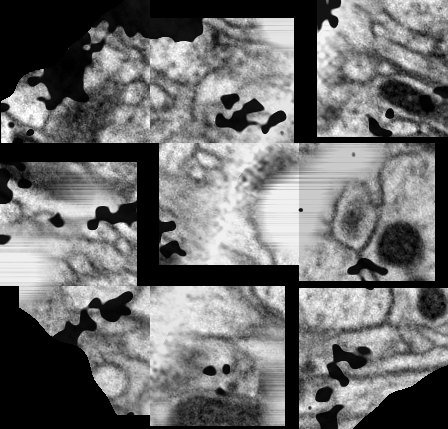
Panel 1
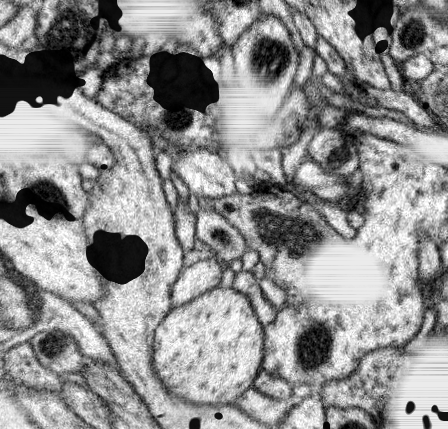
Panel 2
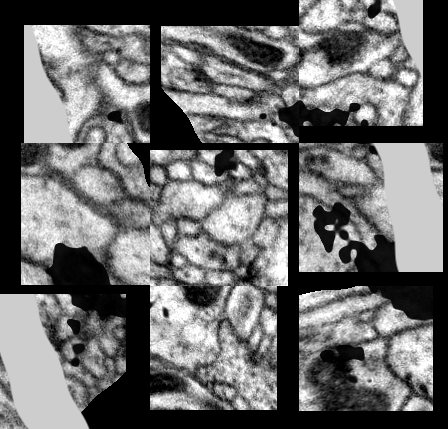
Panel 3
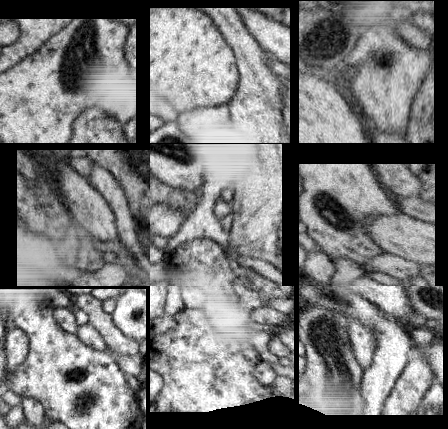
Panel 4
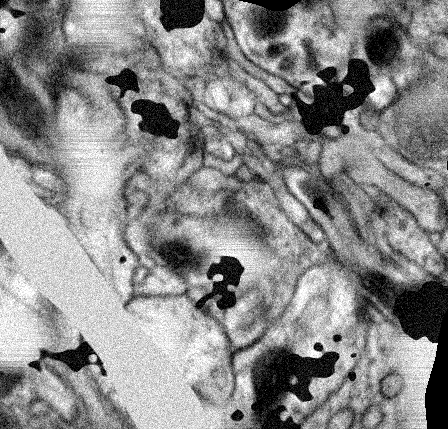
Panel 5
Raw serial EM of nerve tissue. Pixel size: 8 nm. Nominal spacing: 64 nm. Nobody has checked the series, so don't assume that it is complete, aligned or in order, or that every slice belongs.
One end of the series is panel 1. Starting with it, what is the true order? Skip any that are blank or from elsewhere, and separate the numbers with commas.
1, 3, 5, 4, 2

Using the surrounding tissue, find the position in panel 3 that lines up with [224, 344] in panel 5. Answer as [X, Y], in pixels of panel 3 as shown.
[423, 388]

